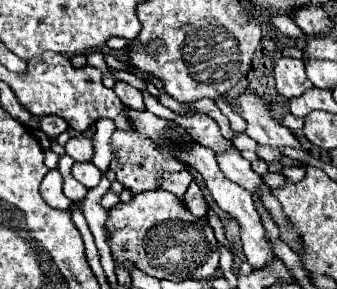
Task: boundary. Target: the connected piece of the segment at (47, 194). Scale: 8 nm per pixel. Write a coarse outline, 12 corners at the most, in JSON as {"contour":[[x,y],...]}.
{"contour":[[49,170],[43,184],[43,200],[53,208],[69,208],[63,194],[61,172]]}

